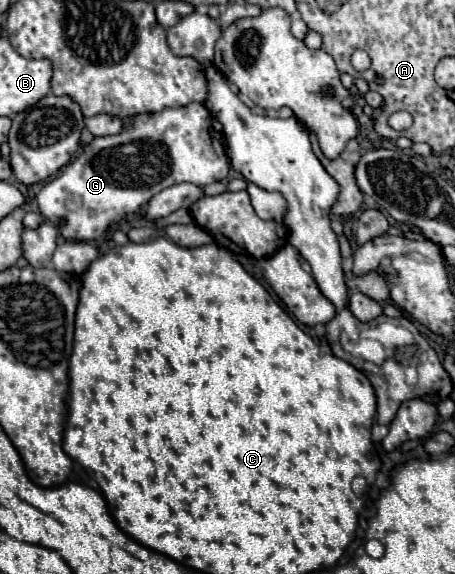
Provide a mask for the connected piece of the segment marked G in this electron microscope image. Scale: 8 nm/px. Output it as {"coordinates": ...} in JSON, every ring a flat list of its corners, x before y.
{"coordinates":[[190,103,184,107,168,107,160,113,134,117,134,127,120,135,96,137,88,143,82,153,44,189,36,195,40,213,46,221,58,227,64,239,92,241,106,233,106,229,130,213,140,211,156,193,176,183,194,183,204,187,214,181,228,177,230,163,222,143,222,135,212,129,212,115,204,103]]}

